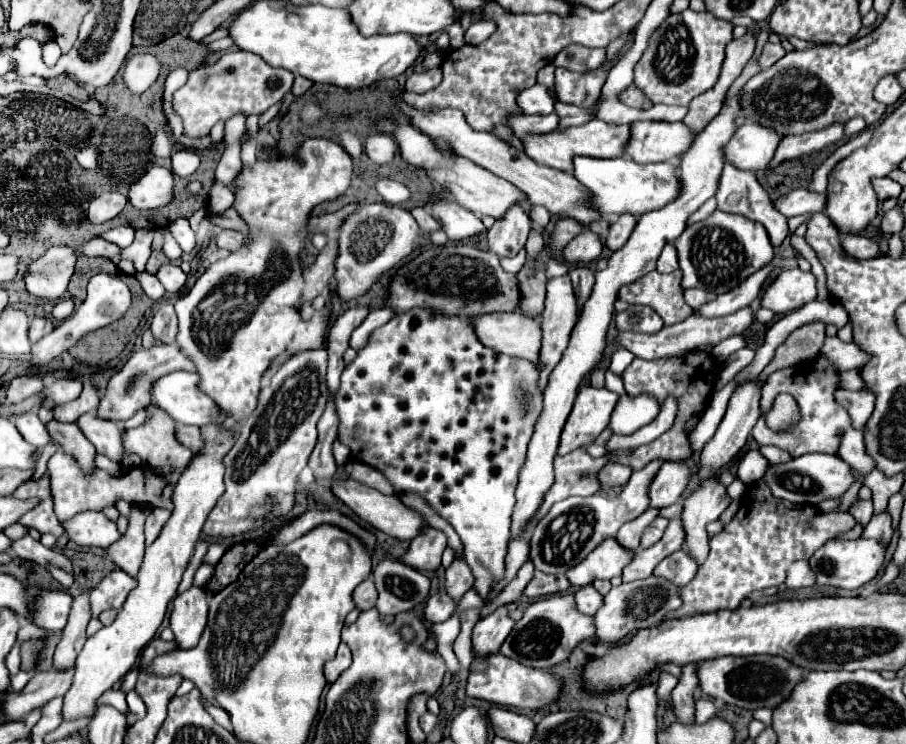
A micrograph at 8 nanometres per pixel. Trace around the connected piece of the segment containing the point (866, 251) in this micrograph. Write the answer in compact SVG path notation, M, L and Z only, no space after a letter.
M845 234L843 236L843 248L849 256L855 256L855 258L877 258L877 256L881 256L881 246L875 240L865 238L861 234Z

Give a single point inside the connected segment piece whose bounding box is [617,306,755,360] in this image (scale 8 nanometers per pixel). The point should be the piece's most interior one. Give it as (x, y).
(695, 331)

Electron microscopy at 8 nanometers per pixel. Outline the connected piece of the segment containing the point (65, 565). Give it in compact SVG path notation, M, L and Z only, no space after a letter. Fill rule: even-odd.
M23 536L19 540L13 540L11 552L23 560L31 560L31 562L37 562L41 566L55 564L55 566L71 572L71 562L67 556L63 556L61 552L55 552L51 548L45 548L39 540L33 540L31 536Z

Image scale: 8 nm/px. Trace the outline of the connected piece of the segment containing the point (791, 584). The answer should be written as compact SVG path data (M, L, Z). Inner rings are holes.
M799 560L793 562L793 566L789 566L787 570L787 578L785 578L787 588L803 588L803 586L813 586L813 572L809 570L809 562L807 560Z

